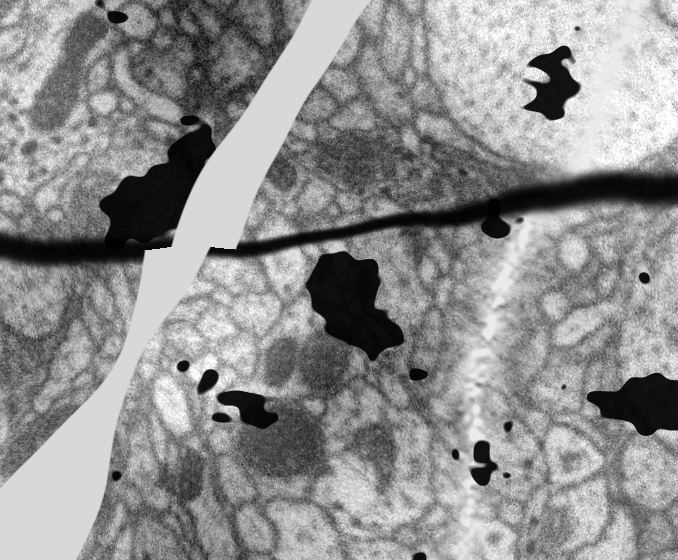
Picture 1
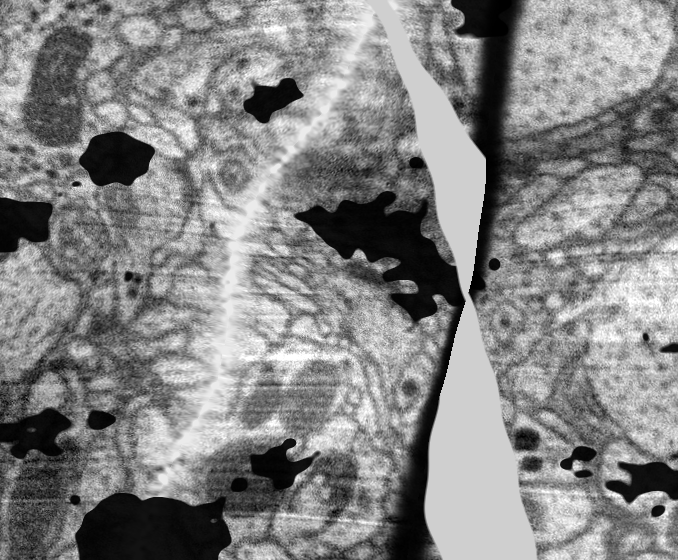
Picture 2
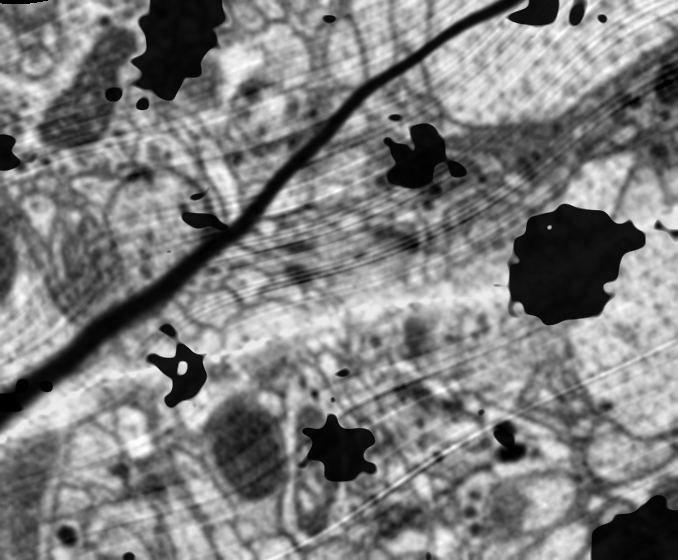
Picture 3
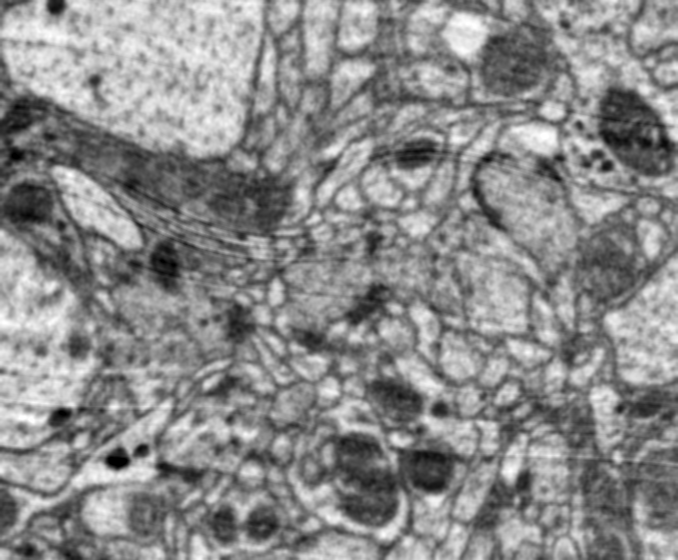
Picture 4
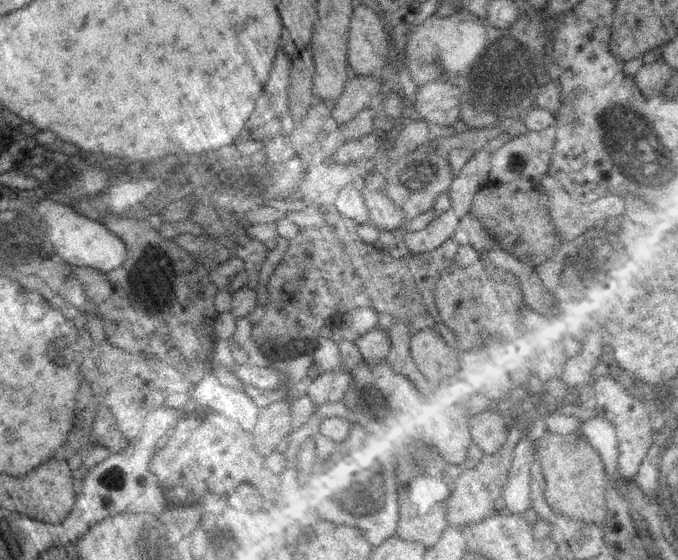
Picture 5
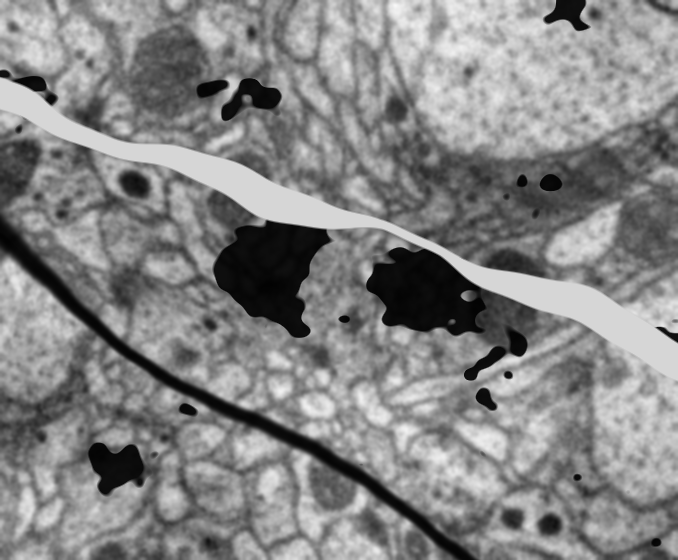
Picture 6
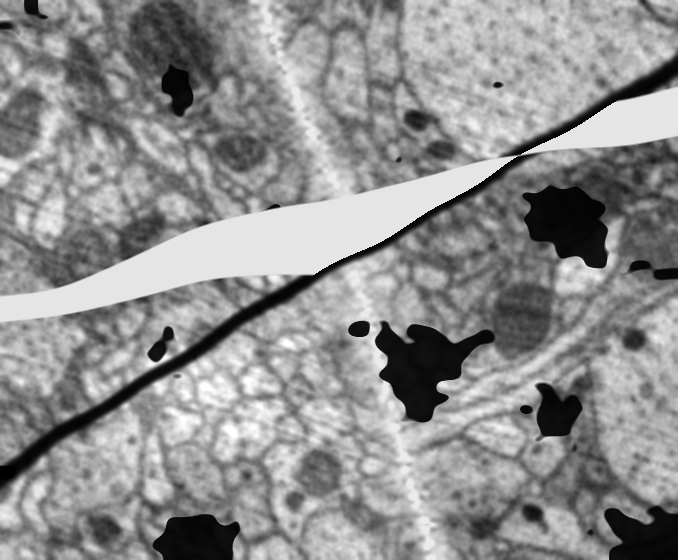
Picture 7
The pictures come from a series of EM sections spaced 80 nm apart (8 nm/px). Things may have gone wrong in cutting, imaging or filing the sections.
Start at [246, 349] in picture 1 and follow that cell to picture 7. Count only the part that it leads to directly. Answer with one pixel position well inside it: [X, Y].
[219, 392]

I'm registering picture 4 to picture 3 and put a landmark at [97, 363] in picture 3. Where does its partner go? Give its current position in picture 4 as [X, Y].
[567, 378]

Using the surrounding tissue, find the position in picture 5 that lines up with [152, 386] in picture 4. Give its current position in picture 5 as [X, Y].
[136, 401]

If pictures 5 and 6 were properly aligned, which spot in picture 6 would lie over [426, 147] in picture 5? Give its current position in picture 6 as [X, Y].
[243, 137]

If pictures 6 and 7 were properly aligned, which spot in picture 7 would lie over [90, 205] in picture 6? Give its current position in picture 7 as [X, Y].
[112, 160]

